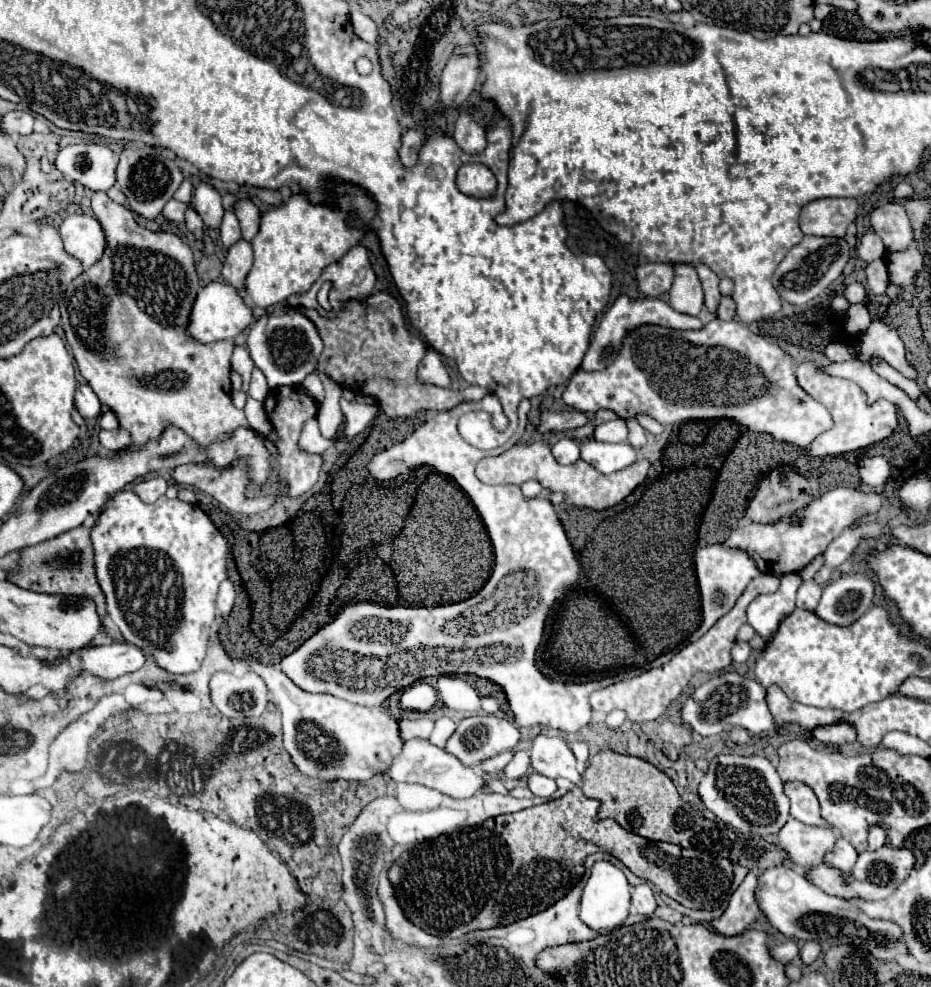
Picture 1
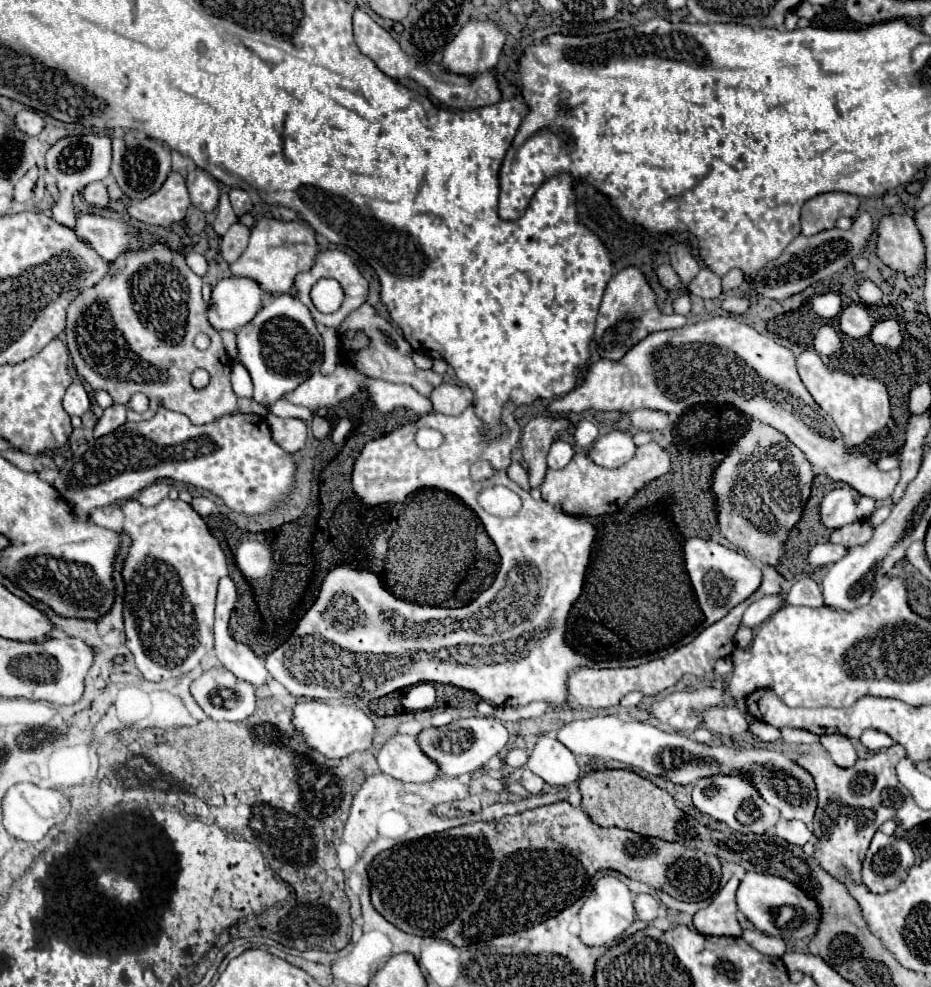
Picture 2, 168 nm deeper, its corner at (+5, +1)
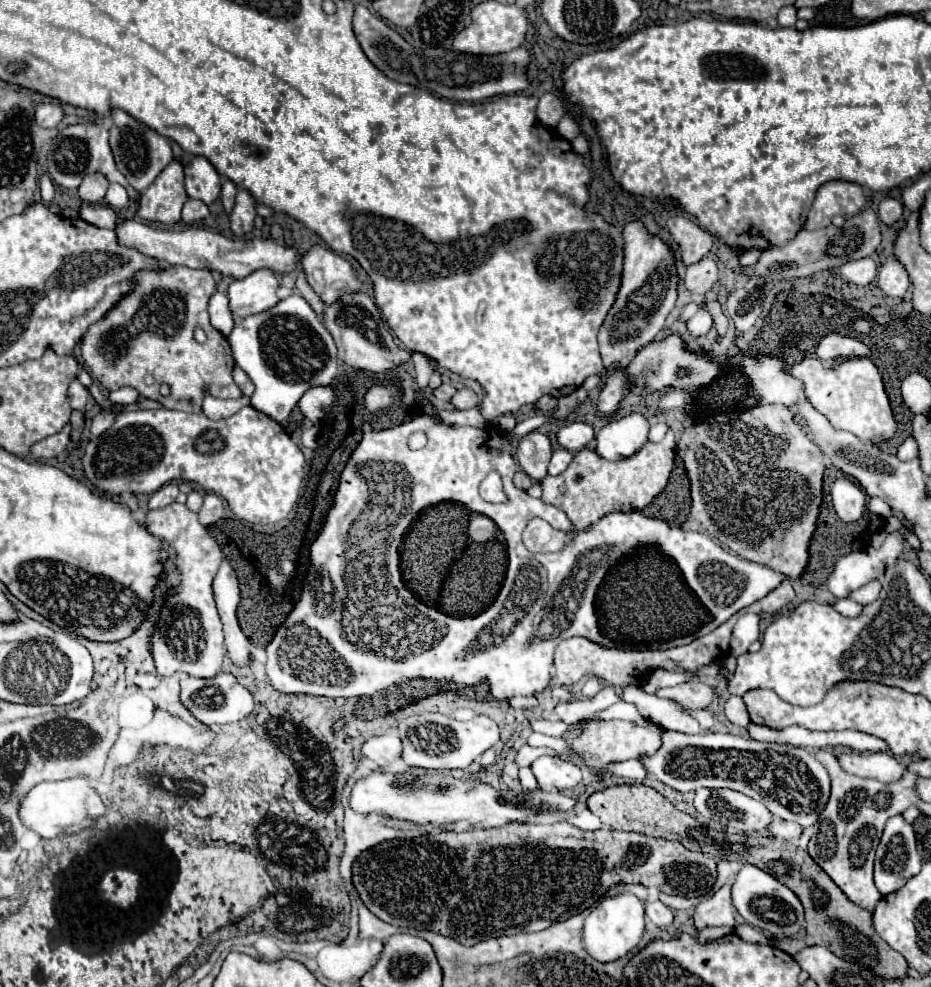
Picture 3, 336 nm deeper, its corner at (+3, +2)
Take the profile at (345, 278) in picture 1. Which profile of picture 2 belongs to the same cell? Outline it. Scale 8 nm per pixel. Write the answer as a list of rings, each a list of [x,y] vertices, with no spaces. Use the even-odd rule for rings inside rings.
[[[338,249],[320,251],[320,253],[316,255],[316,261],[314,261],[312,269],[308,269],[308,271],[304,271],[304,273],[298,273],[294,285],[296,285],[298,293],[300,293],[300,301],[312,311],[312,317],[314,317],[318,323],[326,325],[326,327],[338,327],[350,311],[354,311],[356,307],[360,307],[360,305],[366,301],[366,295],[368,295],[368,281],[360,275],[360,271],[356,269],[354,261],[352,261],[344,251],[338,251]],[[324,277],[336,279],[336,281],[342,285],[342,289],[344,289],[344,303],[342,303],[342,307],[340,307],[336,313],[332,313],[332,315],[324,315],[324,313],[320,313],[320,311],[316,311],[316,307],[314,307],[314,303],[312,303],[312,299],[310,299],[310,289],[312,289],[312,285],[314,285],[316,281],[324,279]]]

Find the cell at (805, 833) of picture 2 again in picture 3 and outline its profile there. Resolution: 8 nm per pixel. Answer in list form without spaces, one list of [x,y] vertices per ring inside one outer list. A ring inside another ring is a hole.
[[[774,818],[770,824],[770,832],[772,832],[772,836],[784,838],[784,840],[798,840],[802,834],[802,826],[796,822],[786,822],[786,820]]]

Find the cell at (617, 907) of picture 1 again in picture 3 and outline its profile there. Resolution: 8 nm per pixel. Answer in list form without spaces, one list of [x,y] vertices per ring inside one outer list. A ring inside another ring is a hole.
[[[616,894],[600,900],[584,922],[584,946],[598,962],[610,962],[632,952],[644,932],[644,906],[634,894]]]

